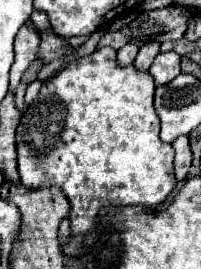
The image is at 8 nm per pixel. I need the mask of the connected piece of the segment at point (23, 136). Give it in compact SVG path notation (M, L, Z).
M102 47L98 51L94 51L88 57L80 57L76 61L70 61L66 65L62 65L48 81L44 81L36 101L22 113L18 131L16 131L16 147L18 147L18 171L20 171L20 183L26 187L40 187L40 185L62 185L64 193L70 201L70 223L72 223L72 235L82 235L86 241L88 251L94 249L96 239L98 239L98 225L96 225L96 215L102 207L106 205L146 205L146 207L154 207L158 203L162 203L172 189L176 187L176 177L174 177L174 147L166 145L160 141L160 119L154 111L154 79L150 77L150 73L146 71L138 71L134 65L118 65L116 61L116 49L112 47Z

